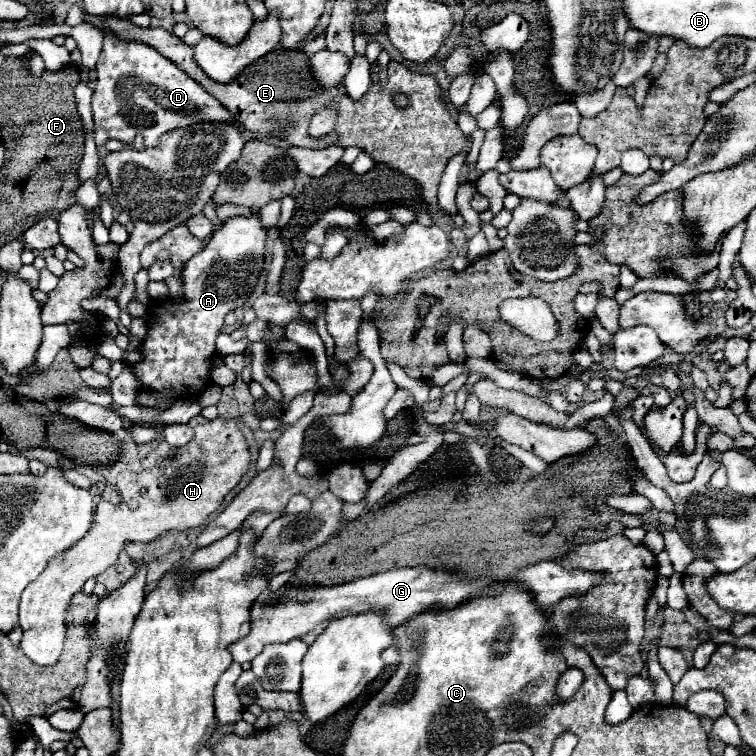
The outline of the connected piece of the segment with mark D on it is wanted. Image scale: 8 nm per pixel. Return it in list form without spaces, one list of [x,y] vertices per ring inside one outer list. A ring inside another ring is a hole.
[[[104,34],[104,48],[100,52],[96,64],[98,80],[92,96],[92,112],[94,112],[94,128],[96,128],[96,146],[102,148],[108,140],[116,138],[122,142],[132,142],[136,134],[144,134],[146,146],[156,146],[160,136],[182,126],[190,126],[196,122],[234,122],[234,116],[214,98],[210,96],[196,80],[186,76],[172,60],[156,52],[156,48],[140,42],[120,40],[116,34]]]

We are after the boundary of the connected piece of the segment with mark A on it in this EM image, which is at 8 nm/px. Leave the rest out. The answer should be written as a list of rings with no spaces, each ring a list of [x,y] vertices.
[[[258,212],[228,218],[208,238],[204,250],[186,262],[182,272],[186,300],[148,306],[154,322],[150,324],[146,340],[140,346],[144,360],[136,364],[136,376],[142,386],[160,392],[170,390],[164,392],[168,398],[182,398],[202,392],[210,380],[206,360],[214,354],[214,340],[224,326],[224,316],[246,306],[258,278],[262,276],[266,262],[266,240],[268,228],[262,226]]]

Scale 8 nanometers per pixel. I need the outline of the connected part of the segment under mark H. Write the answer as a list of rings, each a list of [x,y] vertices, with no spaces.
[[[196,416],[188,424],[192,424],[192,430],[196,436],[186,446],[178,448],[176,458],[160,468],[152,468],[152,470],[146,470],[140,474],[134,474],[128,470],[120,472],[118,474],[118,490],[120,490],[122,502],[120,504],[100,502],[96,512],[94,512],[94,520],[92,520],[92,526],[86,532],[86,536],[76,546],[72,546],[70,550],[56,556],[48,564],[48,568],[34,582],[30,582],[26,586],[26,590],[22,592],[22,600],[20,600],[22,642],[20,642],[20,648],[34,664],[38,664],[38,666],[56,664],[56,660],[60,658],[60,652],[64,648],[64,638],[66,638],[66,630],[68,630],[68,624],[64,624],[64,616],[66,616],[66,610],[70,606],[72,596],[82,590],[82,586],[88,578],[94,578],[94,576],[102,574],[108,566],[112,566],[118,558],[118,552],[122,550],[122,546],[128,540],[148,542],[166,530],[188,530],[194,526],[202,526],[204,520],[212,512],[216,512],[216,508],[220,506],[224,496],[246,474],[246,470],[250,466],[250,452],[248,452],[246,440],[242,436],[240,424],[236,420],[232,420],[230,416],[220,416],[214,420],[206,420],[202,416]]]

